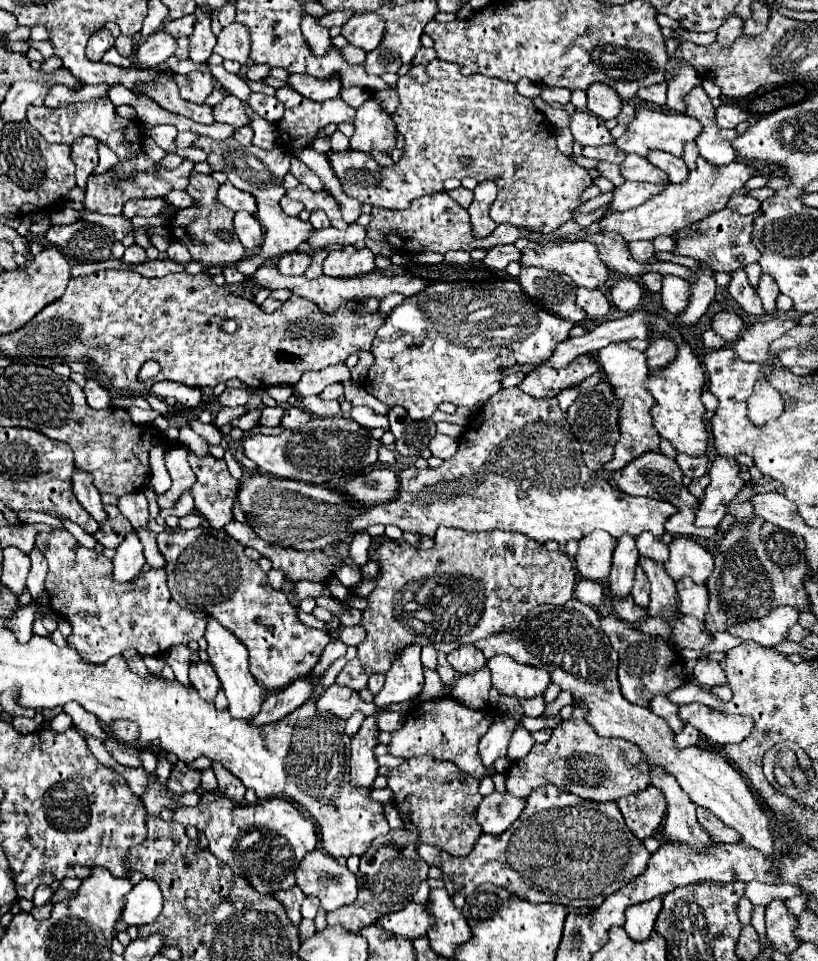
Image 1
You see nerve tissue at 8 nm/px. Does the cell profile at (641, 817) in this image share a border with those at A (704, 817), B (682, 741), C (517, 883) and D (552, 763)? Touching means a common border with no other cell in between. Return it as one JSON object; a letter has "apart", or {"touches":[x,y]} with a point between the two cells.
{"A":"apart","B":"apart","C":{"touches":[625,822]},"D":{"touches":[632,793]}}

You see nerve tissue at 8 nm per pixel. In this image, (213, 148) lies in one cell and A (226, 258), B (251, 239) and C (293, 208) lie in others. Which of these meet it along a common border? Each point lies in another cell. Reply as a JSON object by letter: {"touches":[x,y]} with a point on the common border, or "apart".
{"A":{"touches":[243,258]},"B":{"touches":[263,233]},"C":{"touches":[283,210]}}

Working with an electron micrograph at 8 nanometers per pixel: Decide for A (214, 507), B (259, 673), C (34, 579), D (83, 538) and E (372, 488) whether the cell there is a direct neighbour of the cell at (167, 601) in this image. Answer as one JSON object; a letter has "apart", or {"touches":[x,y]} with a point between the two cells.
{"A":"apart","B":{"touches":[175,599]},"C":{"touches":[46,566]},"D":{"touches":[76,540]},"E":"apart"}

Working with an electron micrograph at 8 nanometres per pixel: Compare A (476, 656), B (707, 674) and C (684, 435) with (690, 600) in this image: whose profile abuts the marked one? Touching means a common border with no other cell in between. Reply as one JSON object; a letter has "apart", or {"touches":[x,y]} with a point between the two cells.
{"A":"apart","B":"apart","C":"apart"}

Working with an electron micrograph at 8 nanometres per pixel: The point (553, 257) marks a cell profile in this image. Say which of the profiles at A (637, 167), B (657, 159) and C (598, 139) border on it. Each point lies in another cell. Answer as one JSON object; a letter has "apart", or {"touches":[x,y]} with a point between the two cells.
{"A":"apart","B":"apart","C":"apart"}

